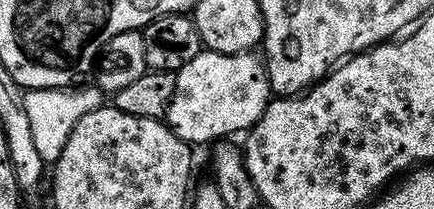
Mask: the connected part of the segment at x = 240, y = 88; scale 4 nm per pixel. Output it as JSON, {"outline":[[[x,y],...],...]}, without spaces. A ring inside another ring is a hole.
{"outline":[[[204,51],[179,69],[165,120],[182,141],[195,147],[206,146],[235,135],[231,133],[242,134],[259,120],[273,94],[264,62],[255,55],[251,51],[239,54]]]}

